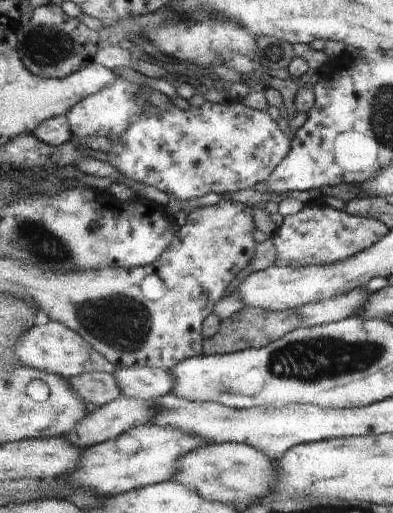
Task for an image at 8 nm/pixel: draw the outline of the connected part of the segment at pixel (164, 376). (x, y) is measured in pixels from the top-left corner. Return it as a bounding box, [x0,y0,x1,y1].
[114,365,175,400]

